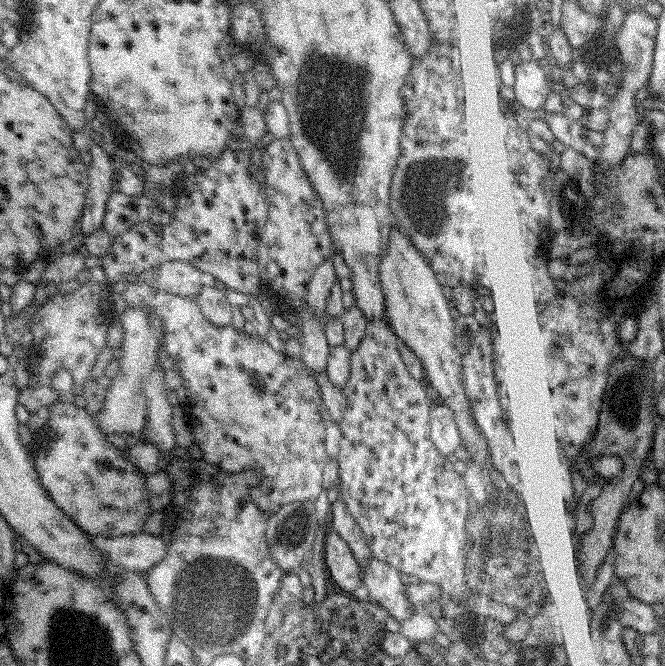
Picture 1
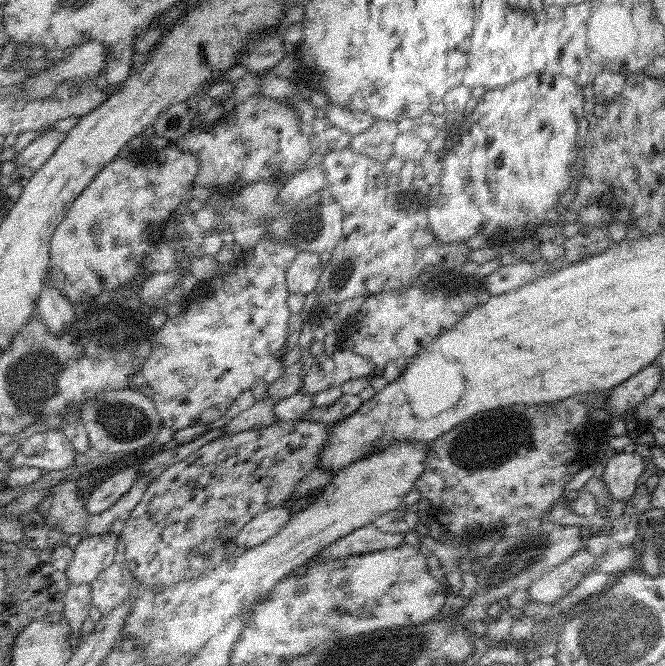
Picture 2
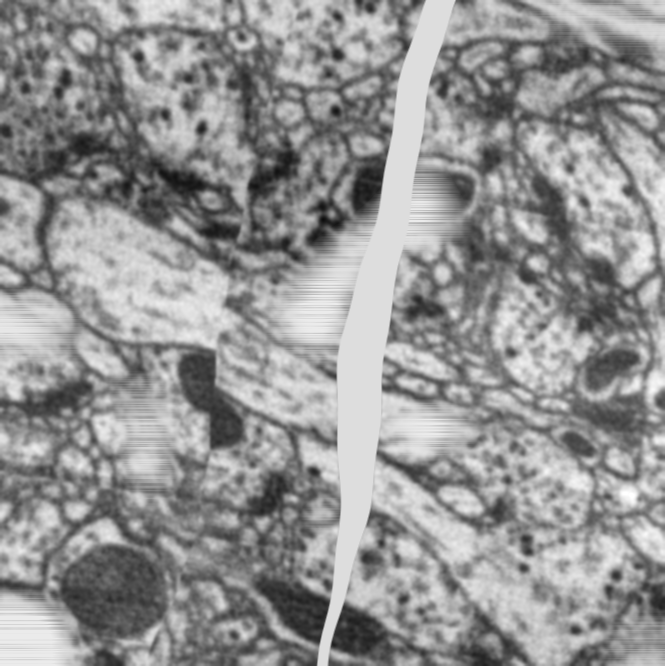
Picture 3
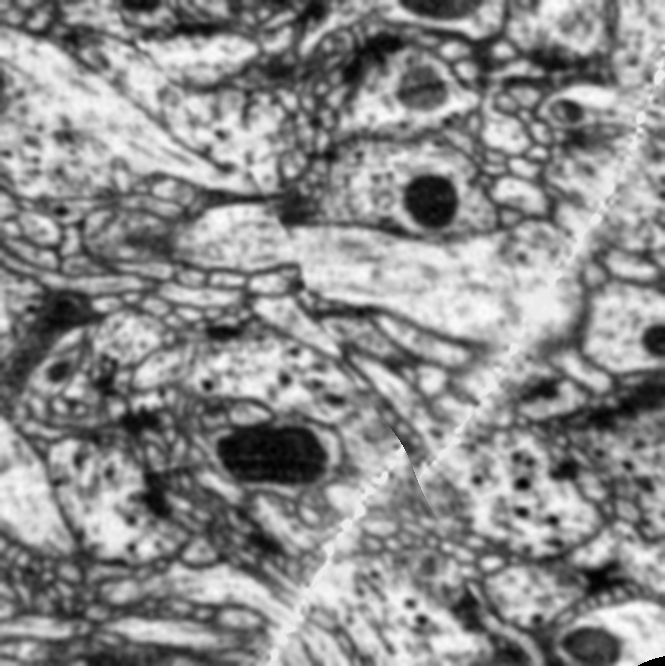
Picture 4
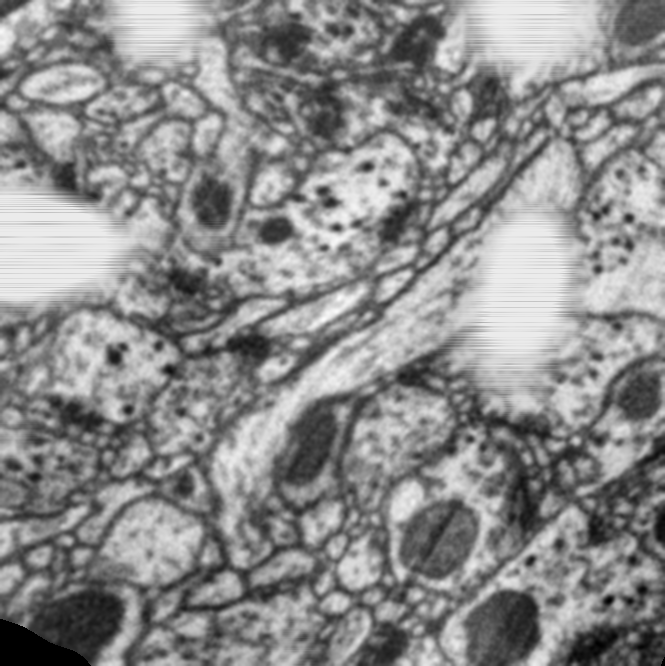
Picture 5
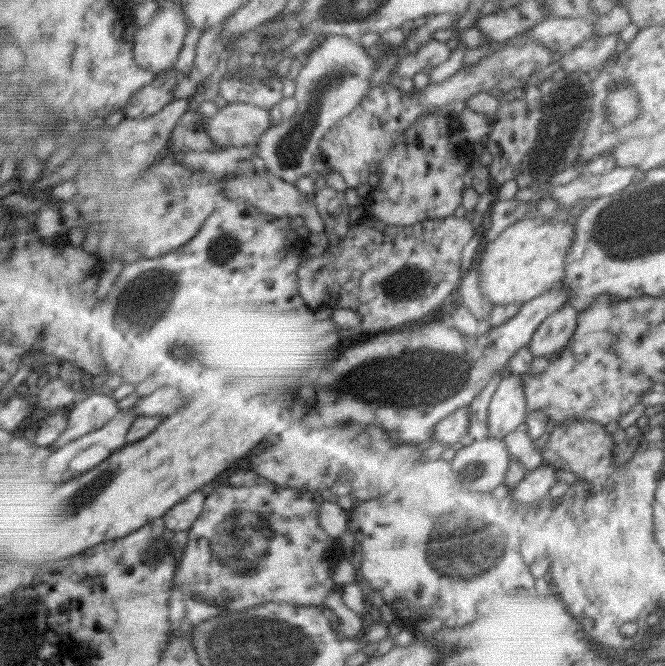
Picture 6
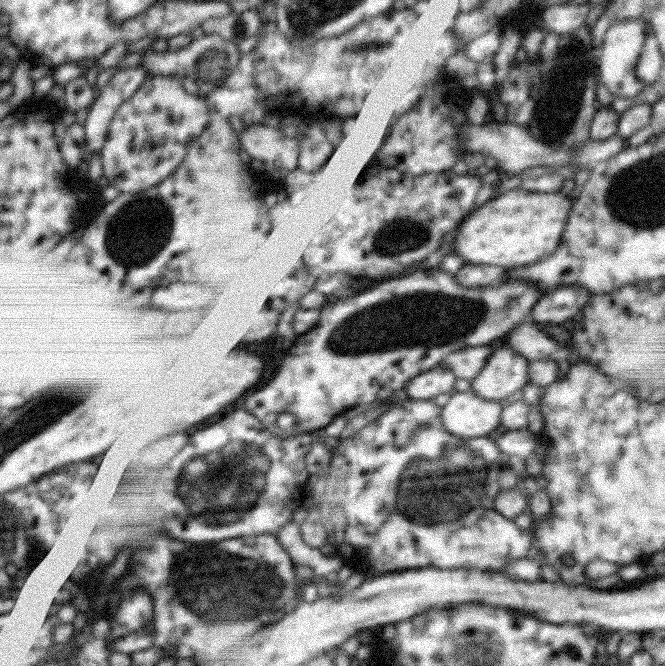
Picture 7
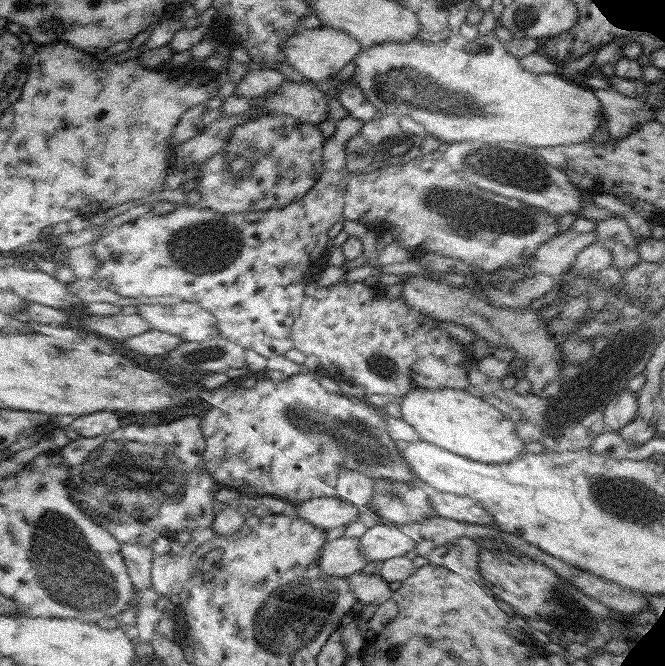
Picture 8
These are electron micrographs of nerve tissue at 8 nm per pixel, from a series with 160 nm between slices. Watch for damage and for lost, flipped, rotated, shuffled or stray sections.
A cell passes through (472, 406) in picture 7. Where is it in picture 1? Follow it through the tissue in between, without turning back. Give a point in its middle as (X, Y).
(531, 87)

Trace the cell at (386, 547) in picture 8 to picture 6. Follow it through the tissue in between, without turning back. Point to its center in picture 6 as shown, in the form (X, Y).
(507, 408)

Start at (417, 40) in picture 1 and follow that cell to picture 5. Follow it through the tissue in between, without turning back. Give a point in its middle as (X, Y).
(315, 526)

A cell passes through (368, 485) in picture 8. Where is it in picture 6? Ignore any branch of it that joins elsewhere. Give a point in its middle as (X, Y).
(479, 415)

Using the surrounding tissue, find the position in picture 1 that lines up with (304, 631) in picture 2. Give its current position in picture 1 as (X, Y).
(583, 422)

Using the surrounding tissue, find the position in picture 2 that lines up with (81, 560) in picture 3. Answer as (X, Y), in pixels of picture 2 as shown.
(644, 604)

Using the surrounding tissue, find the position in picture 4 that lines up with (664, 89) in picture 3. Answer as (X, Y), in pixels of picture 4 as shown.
(77, 636)

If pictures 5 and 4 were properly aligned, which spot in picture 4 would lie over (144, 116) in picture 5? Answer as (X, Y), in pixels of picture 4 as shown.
(289, 548)

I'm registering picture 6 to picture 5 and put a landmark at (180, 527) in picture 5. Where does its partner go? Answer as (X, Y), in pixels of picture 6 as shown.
(525, 271)

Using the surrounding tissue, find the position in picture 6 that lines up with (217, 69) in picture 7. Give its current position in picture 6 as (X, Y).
(234, 138)

